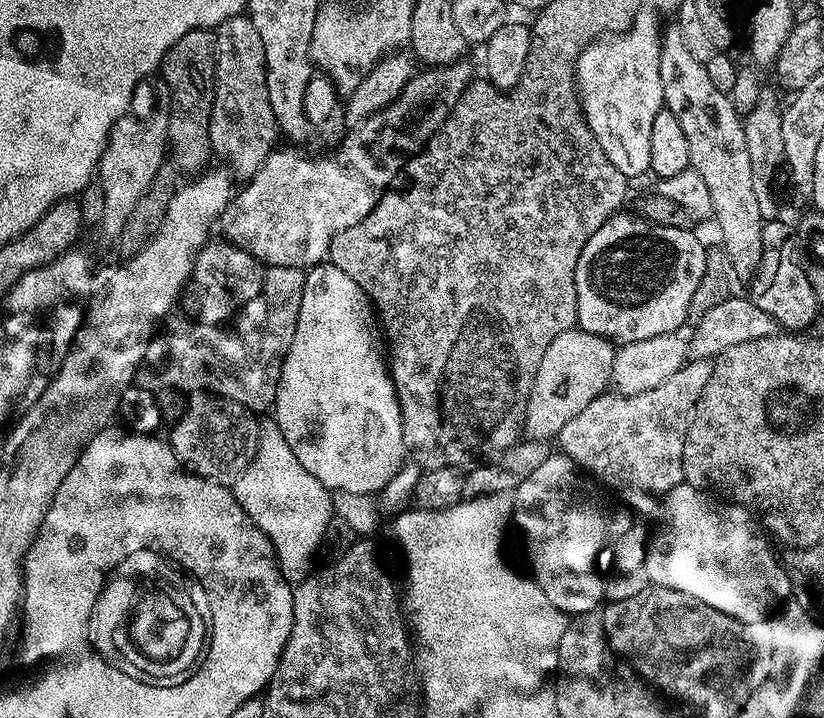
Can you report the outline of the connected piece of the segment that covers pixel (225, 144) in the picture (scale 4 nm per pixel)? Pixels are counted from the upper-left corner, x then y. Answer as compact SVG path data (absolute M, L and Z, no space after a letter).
M247 14L231 16L216 33L216 93L210 118L210 142L212 151L221 156L227 167L237 177L250 178L260 169L262 162L277 147L276 132L278 125L272 109L272 99L268 93L268 71L266 70L266 54L262 50L262 38L258 38L258 30L254 30L254 22Z

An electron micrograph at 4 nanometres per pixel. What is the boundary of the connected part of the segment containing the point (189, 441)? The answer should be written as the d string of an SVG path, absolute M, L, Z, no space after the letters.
M193 392L185 402L185 413L171 425L170 443L180 463L197 476L205 476L215 484L231 486L248 469L260 444L260 424L257 417L244 404L234 402L225 396L215 396L212 392Z

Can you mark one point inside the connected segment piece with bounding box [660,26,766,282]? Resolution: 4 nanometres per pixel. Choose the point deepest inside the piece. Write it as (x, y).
(715, 132)

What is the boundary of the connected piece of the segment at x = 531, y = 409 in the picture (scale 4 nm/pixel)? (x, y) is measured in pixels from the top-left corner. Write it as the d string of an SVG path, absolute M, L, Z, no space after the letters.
M579 326L566 330L546 346L542 362L538 362L538 374L534 374L534 386L526 402L524 432L533 440L545 442L559 437L562 426L570 418L578 418L590 402L609 391L617 345L598 334L590 334Z

